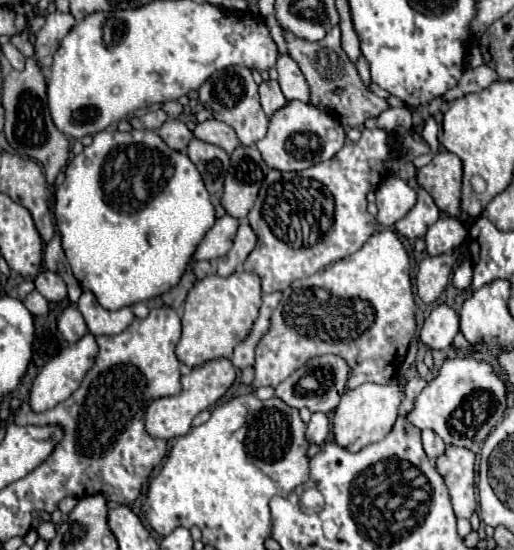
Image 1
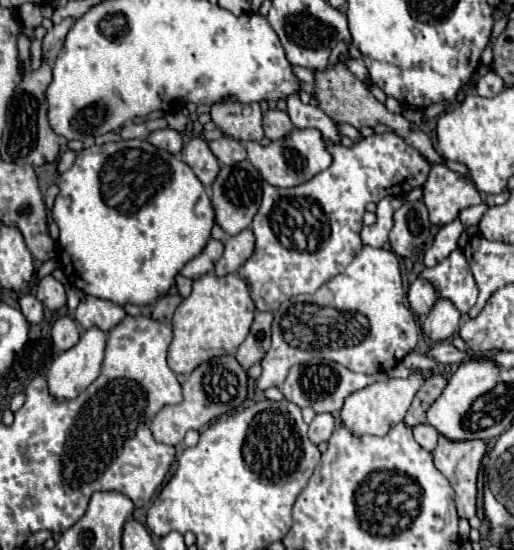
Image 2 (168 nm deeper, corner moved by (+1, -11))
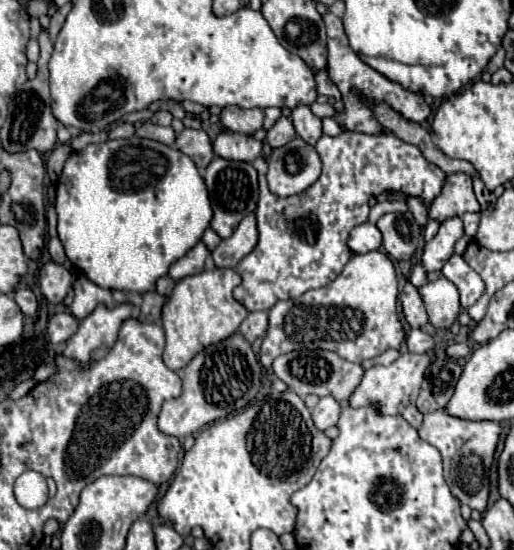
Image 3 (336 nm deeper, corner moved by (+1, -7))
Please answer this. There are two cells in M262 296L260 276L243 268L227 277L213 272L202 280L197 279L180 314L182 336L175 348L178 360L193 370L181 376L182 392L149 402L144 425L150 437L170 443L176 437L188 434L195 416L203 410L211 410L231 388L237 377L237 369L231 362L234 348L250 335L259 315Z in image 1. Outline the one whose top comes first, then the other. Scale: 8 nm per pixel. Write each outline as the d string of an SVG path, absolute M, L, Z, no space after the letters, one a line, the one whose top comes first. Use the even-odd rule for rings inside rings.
M243 268L227 277L213 272L202 280L197 279L180 314L182 336L175 348L178 360L193 369L212 360L231 359L234 348L248 338L254 327L262 296L260 276Z
M220 358L193 368L189 374L181 376L182 392L175 396L153 400L145 409L144 425L148 435L170 443L176 437L188 434L193 427L192 421L195 416L203 410L211 410L216 402L231 388L237 377L236 370L231 359Z

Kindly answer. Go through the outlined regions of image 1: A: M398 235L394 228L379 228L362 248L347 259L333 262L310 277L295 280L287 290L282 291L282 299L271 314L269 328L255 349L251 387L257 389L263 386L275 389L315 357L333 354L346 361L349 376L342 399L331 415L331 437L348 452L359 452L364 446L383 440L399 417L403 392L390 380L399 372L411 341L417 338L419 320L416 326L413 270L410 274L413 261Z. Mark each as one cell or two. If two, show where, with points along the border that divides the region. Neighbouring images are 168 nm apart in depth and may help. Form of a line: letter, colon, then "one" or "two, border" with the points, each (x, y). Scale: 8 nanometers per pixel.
A: two, border (389, 383), (381, 384), (367, 381), (345, 391)

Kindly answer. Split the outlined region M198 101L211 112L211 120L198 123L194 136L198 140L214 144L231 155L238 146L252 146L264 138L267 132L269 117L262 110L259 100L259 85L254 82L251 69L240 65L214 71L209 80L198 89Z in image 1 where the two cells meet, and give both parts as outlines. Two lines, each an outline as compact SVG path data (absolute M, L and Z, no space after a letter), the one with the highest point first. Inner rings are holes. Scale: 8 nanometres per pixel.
M240 65L214 71L209 80L198 89L198 101L206 106L214 119L231 126L242 146L255 145L267 132L269 117L262 110L259 85L254 82L251 69Z
M214 118L206 120L201 124L198 123L193 133L198 140L219 146L219 148L224 149L228 155L231 155L232 152L240 146L236 132L234 132L232 127Z

